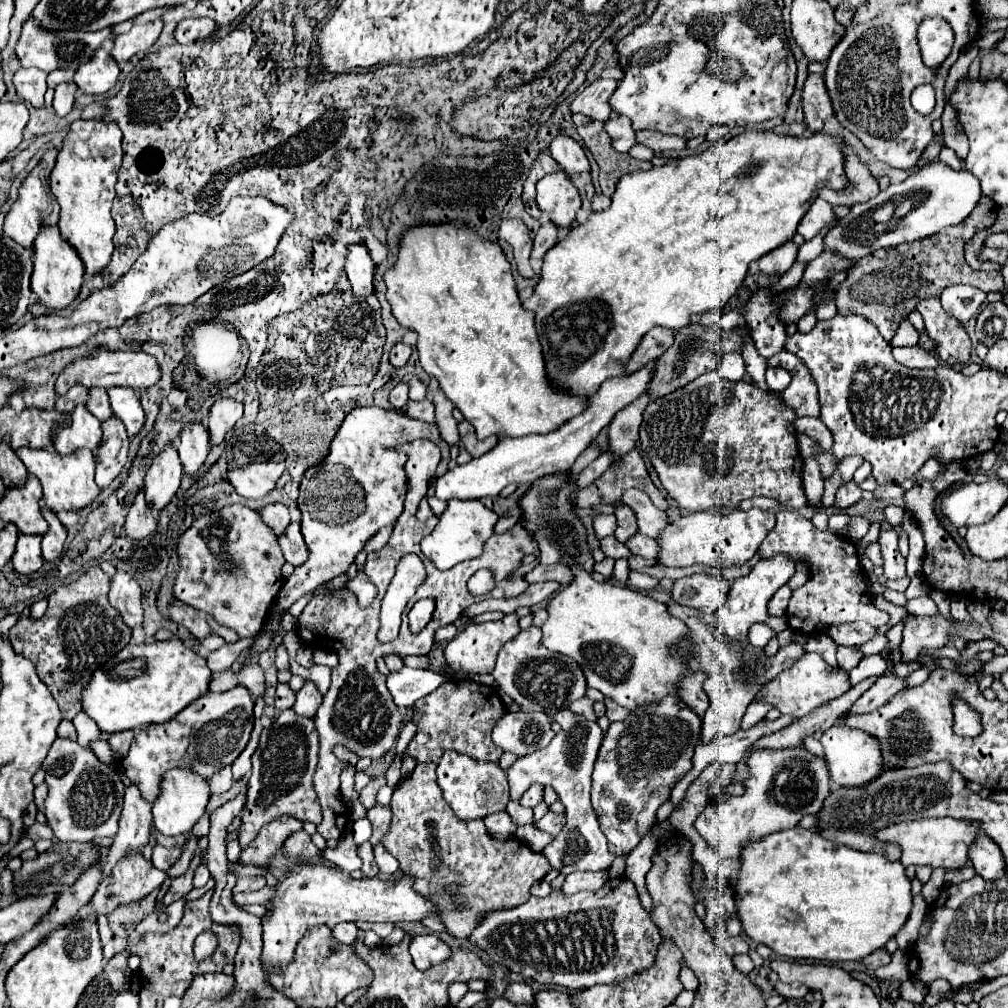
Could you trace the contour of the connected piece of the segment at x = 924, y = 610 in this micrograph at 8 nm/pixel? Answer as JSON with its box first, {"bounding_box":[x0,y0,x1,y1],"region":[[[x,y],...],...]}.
{"bounding_box":[907,595,939,615],"region":[[[929,595],[917,597],[917,599],[909,599],[907,601],[907,611],[913,613],[913,615],[933,615],[933,613],[939,613],[935,601]]]}

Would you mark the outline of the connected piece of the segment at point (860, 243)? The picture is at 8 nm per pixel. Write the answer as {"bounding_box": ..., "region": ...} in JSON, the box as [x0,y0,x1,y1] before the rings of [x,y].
{"bounding_box":[823,161,981,263],"region":[[[935,161],[909,175],[903,183],[889,185],[871,201],[855,205],[845,219],[837,221],[829,229],[823,245],[825,249],[831,249],[831,253],[855,263],[875,249],[897,247],[901,243],[939,233],[943,227],[961,223],[973,211],[979,197],[981,187],[973,173],[967,169],[953,171],[949,165]]]}

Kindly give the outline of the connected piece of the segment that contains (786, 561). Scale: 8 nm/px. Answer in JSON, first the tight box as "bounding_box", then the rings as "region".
{"bounding_box":[713,555,795,641],"region":[[[777,555],[777,557],[771,557],[771,559],[761,559],[751,569],[749,575],[737,579],[731,585],[731,591],[729,591],[725,605],[721,609],[717,609],[717,613],[713,615],[715,631],[719,635],[725,635],[727,639],[735,639],[735,641],[745,641],[749,637],[751,625],[755,625],[755,623],[765,623],[765,625],[781,631],[781,627],[783,627],[781,621],[785,621],[785,617],[769,615],[769,601],[777,593],[777,589],[783,587],[789,581],[789,577],[793,573],[795,573],[795,561],[789,559],[789,557]]]}

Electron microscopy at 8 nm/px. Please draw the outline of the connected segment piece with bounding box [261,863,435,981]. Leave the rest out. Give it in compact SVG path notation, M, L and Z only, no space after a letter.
M301 863L293 867L287 879L281 879L277 891L271 899L271 915L263 917L263 953L261 967L265 969L265 979L269 981L271 971L283 973L285 965L293 961L297 941L305 935L311 925L329 925L331 929L341 921L421 921L427 915L435 915L431 901L423 899L411 889L413 879L403 877L397 885L389 885L383 879L353 879L349 873L325 867Z

